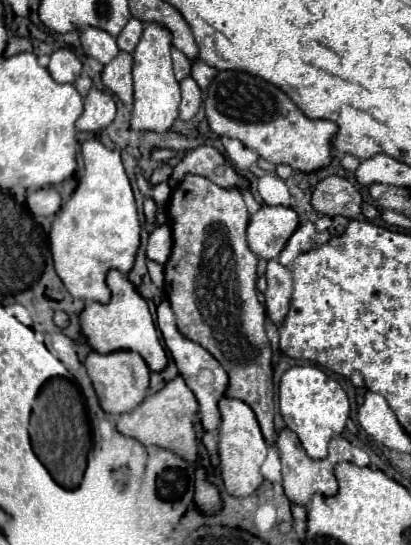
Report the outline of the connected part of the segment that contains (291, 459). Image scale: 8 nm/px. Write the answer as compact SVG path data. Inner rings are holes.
M282 430L278 434L278 452L280 452L280 462L282 462L282 486L284 486L284 494L288 496L288 500L294 506L308 506L314 494L322 494L322 496L334 496L338 492L338 484L336 484L336 476L334 476L334 466L340 460L352 460L350 454L350 442L344 440L342 436L334 436L330 442L330 454L322 460L312 460L306 456L304 448L300 446L300 440L296 440L296 434L292 430Z

